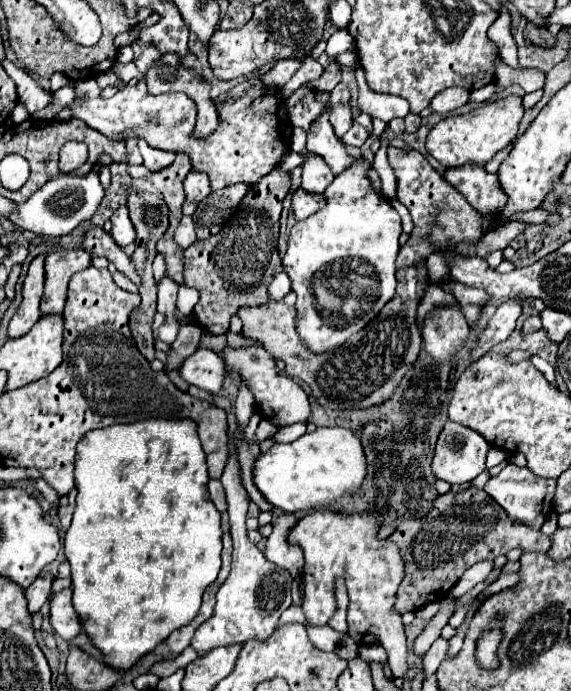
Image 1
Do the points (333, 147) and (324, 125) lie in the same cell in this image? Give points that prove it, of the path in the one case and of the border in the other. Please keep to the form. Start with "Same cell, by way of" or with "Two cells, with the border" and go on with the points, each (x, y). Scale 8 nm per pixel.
Same cell, by way of (327, 147)

